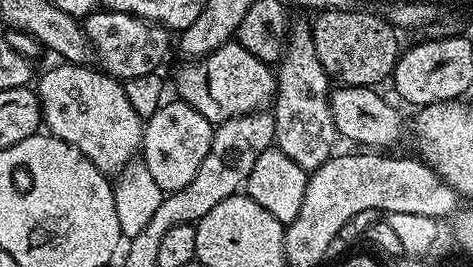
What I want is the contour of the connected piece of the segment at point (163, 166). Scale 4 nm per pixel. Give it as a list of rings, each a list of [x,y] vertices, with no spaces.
[[[182,101],[174,102],[164,102],[154,113],[146,116],[143,125],[141,162],[147,166],[153,181],[157,181],[164,193],[183,190],[193,181],[206,154],[209,153],[215,133],[213,124],[201,117],[197,109]]]

